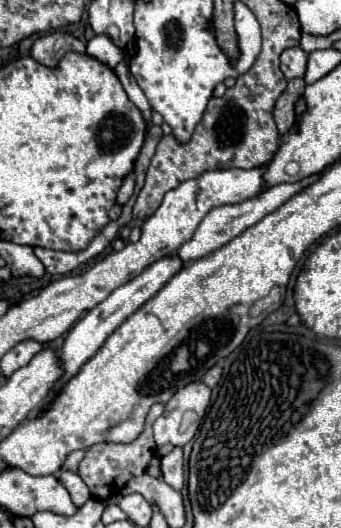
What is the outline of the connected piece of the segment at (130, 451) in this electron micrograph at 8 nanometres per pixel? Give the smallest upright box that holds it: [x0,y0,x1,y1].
[78,403,164,501]

